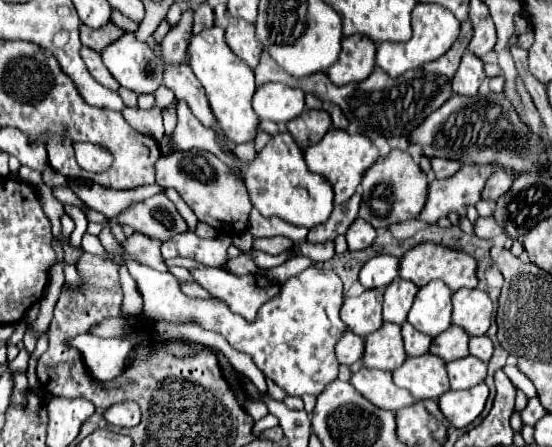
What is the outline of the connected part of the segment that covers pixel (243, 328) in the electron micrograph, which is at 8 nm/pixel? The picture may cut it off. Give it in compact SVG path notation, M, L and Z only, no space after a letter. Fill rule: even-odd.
M83 207L87 221L101 223L103 231L99 234L104 249L112 254L123 255L125 265L137 285L137 291L143 297L143 313L155 321L175 321L187 323L197 319L197 323L205 329L221 333L237 351L243 351L253 357L255 365L263 371L265 377L271 377L287 395L319 395L325 391L329 383L337 379L339 363L335 359L335 343L347 331L347 325L339 317L339 309L343 305L343 283L341 279L327 269L309 267L303 273L289 277L277 297L269 299L257 313L255 323L247 323L241 315L227 311L221 307L219 299L193 299L183 295L179 289L179 281L169 273L155 271L139 261L126 257L109 229L109 221L103 213Z

